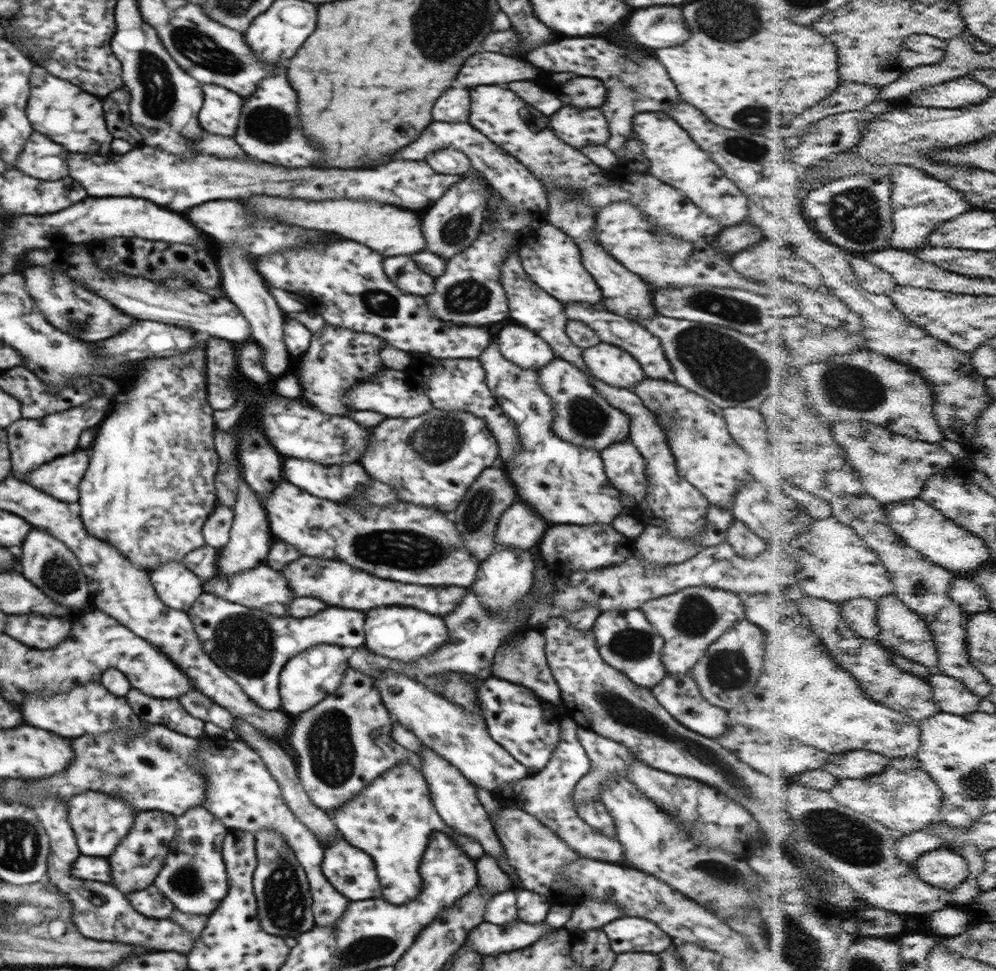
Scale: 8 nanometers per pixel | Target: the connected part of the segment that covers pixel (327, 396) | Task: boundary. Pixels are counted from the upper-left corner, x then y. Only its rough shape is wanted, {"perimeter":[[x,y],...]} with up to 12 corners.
{"perimeter":[[326,323],[293,371],[301,399],[327,415],[385,367],[389,345]]}

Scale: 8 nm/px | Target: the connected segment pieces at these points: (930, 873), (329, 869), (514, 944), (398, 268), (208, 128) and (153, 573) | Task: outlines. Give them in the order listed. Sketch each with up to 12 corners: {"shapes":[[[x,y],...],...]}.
{"shapes":[[[944,846],[916,863],[938,888],[957,889],[969,878],[969,860]],[[340,835],[321,869],[350,901],[381,898],[373,858]],[[523,920],[482,922],[466,944],[478,954],[526,948],[554,928]],[[412,255],[385,257],[383,271],[402,292],[425,297],[435,278]],[[201,84],[198,113],[206,132],[233,137],[244,98]],[[182,561],[149,571],[158,598],[188,614],[204,580]]]}

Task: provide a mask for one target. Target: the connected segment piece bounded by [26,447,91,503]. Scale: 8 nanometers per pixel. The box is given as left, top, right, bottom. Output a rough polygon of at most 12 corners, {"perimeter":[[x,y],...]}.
{"perimeter":[[78,448],[29,472],[26,483],[79,502],[91,449]]}

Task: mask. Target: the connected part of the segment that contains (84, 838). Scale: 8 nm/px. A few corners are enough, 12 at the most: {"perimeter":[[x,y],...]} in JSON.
{"perimeter":[[86,790],[65,802],[79,851],[110,857],[140,812]]}

